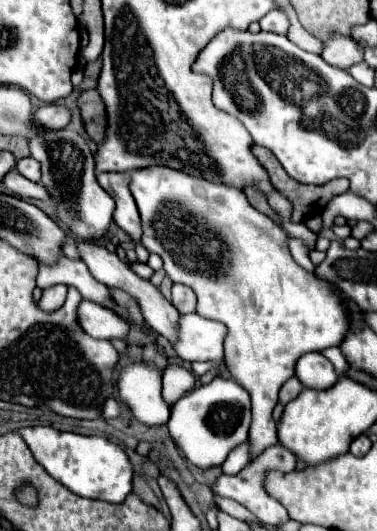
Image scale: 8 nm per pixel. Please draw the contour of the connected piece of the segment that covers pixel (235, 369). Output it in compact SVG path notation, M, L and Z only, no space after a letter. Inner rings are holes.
M164 165L130 171L130 191L142 215L142 245L164 259L164 271L174 283L184 283L196 291L198 315L220 321L228 327L228 337L224 341L226 367L232 379L238 381L252 399L250 443L254 459L260 451L278 443L272 409L278 403L280 387L294 375L296 359L304 353L338 347L352 331L348 307L338 289L332 289L328 281L308 273L292 259L288 251L288 235L268 215L254 209L244 191Z

